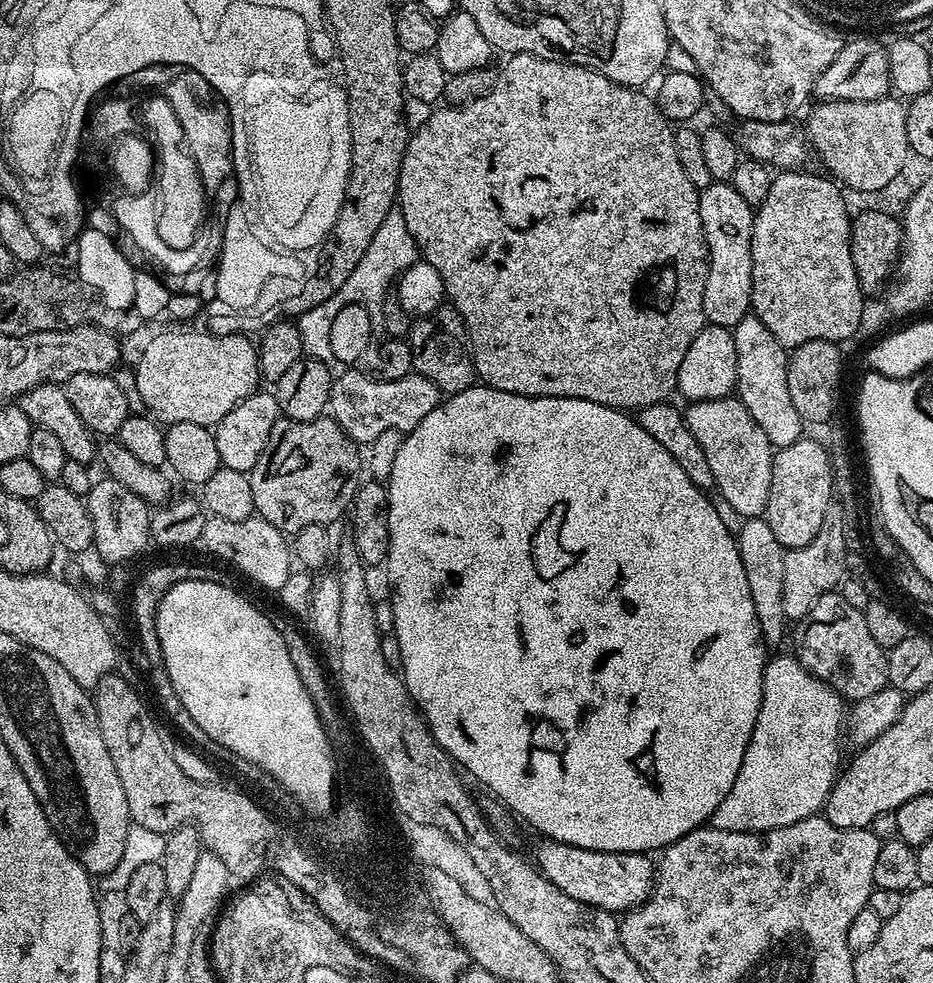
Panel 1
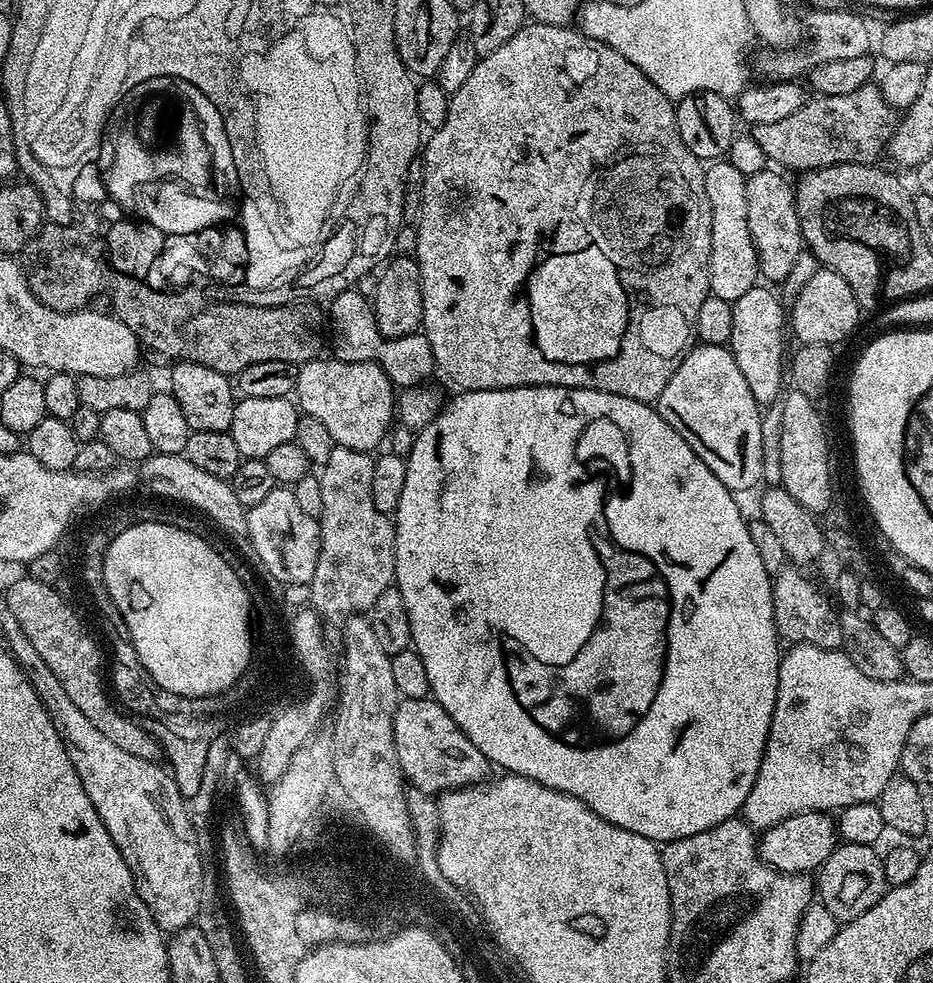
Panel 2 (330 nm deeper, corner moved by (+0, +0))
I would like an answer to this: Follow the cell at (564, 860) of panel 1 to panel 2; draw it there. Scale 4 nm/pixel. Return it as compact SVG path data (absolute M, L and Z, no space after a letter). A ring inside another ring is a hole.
M401 699L393 714L394 746L405 781L415 791L443 794L453 788L469 784L483 784L489 779L488 759L460 732L460 728L442 710L437 700Z

